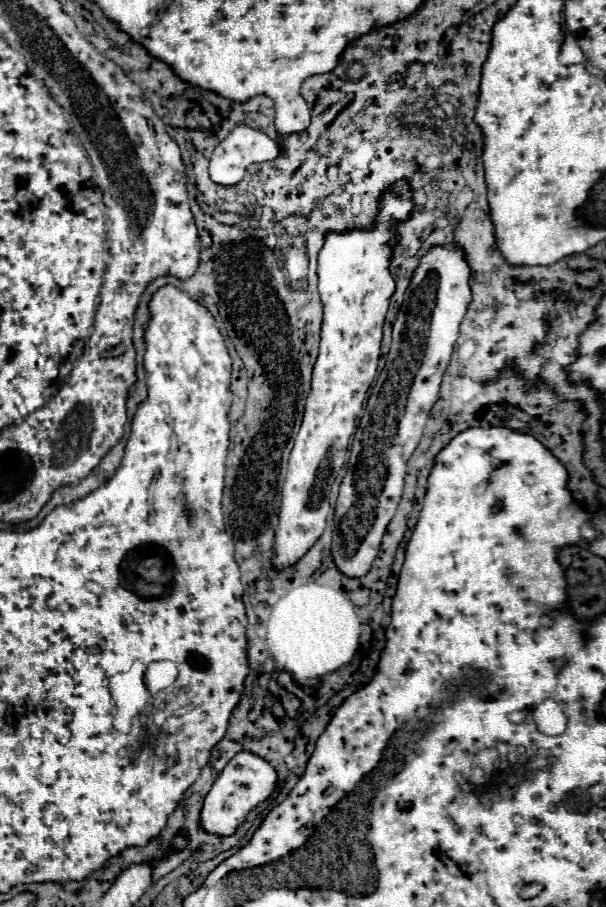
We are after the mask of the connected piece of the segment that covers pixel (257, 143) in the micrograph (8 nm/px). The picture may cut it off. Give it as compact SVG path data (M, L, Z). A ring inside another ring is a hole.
M240 125L226 140L222 140L210 158L210 178L220 186L234 186L254 162L274 160L280 154L278 142L264 136L260 130Z

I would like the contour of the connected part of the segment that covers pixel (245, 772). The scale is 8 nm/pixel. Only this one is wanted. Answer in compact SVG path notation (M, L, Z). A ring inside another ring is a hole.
M238 752L226 764L226 768L220 772L210 792L206 794L202 812L200 812L200 826L208 834L232 836L240 828L240 824L246 820L250 810L254 810L260 802L264 802L274 792L276 780L278 780L278 774L266 760L262 760L260 756L252 752Z

